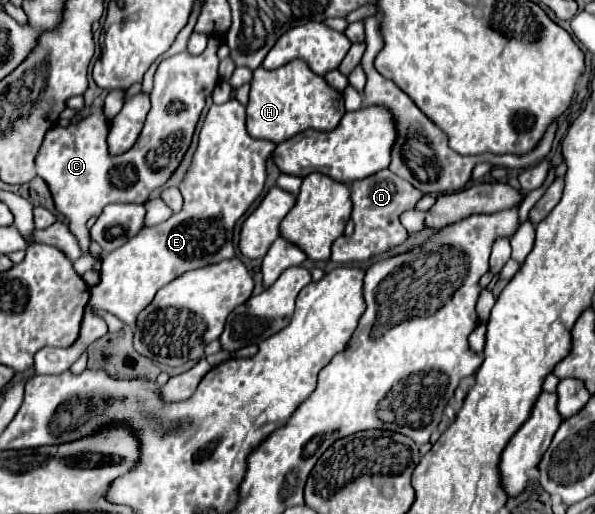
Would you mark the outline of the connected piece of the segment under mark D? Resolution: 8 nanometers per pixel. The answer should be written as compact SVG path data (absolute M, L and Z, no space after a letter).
M380 170L372 176L366 176L352 186L352 220L354 220L354 234L344 240L336 240L332 244L332 262L336 264L350 264L350 262L368 262L374 256L380 256L402 242L406 242L408 232L400 224L400 214L414 208L420 198L424 196L418 188L414 188L404 178L398 178L390 170Z

